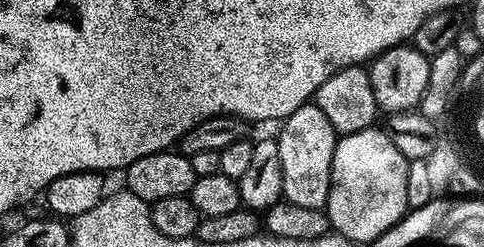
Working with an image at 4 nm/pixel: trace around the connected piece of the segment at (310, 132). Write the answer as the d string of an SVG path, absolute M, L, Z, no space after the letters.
M315 103L298 107L298 111L284 118L279 129L278 155L282 155L283 200L298 207L324 209L332 186L332 160L338 140L336 129Z

